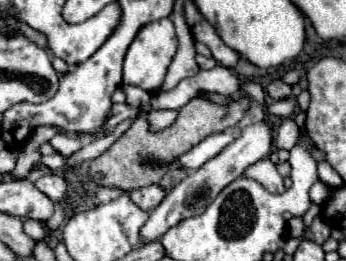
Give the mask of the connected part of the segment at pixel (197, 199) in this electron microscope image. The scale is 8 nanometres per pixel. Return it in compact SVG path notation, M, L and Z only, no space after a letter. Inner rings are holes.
M267 120L243 128L241 136L237 140L233 140L227 148L223 148L223 152L219 152L219 156L211 158L207 164L203 164L203 168L191 170L175 188L171 188L167 192L163 202L149 214L149 220L141 228L141 242L143 244L153 242L153 240L161 238L171 226L179 224L181 220L191 218L191 216L199 216L227 184L231 184L233 180L237 180L243 174L243 170L247 166L255 164L257 160L261 160L265 156L269 156L271 142L273 142L273 126Z

